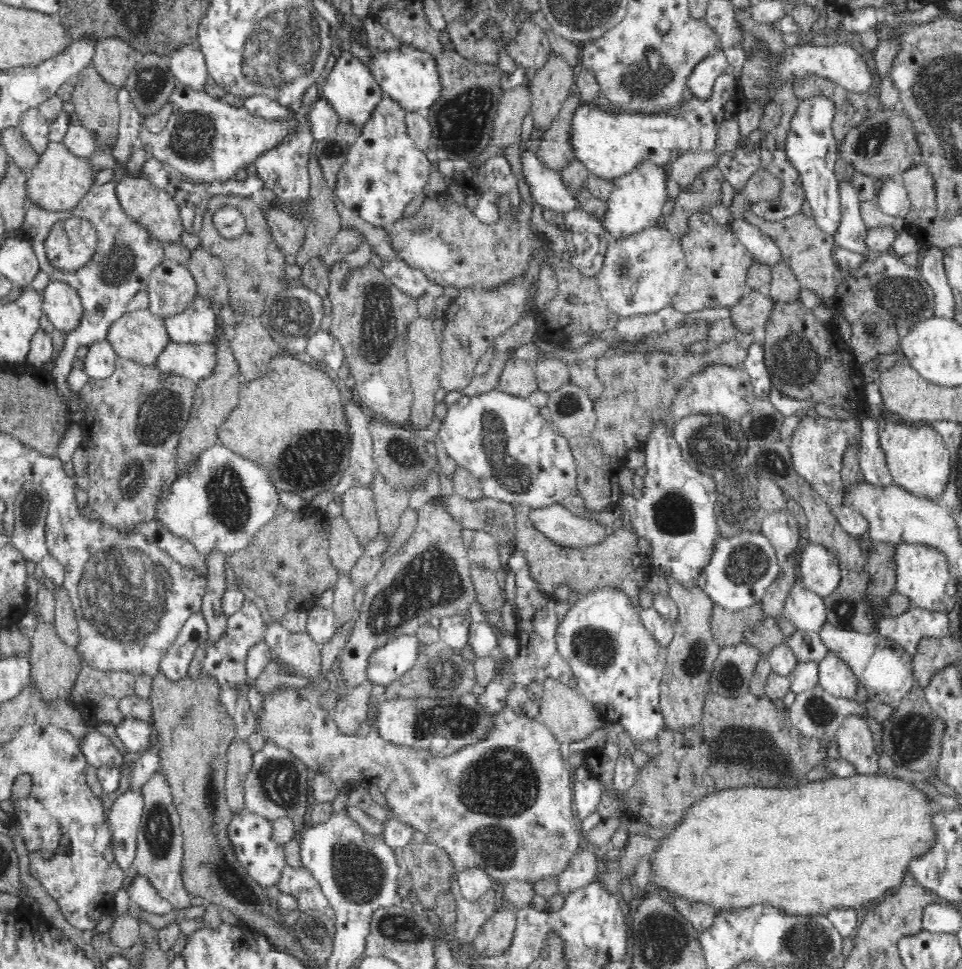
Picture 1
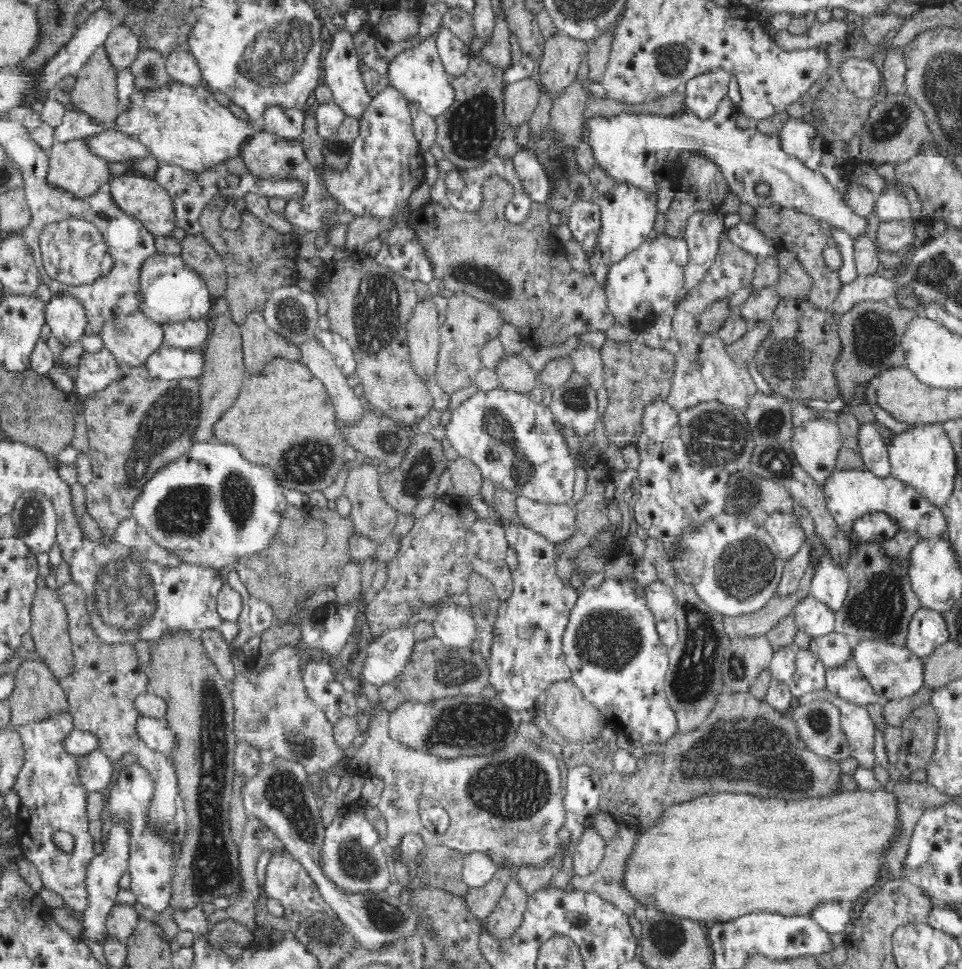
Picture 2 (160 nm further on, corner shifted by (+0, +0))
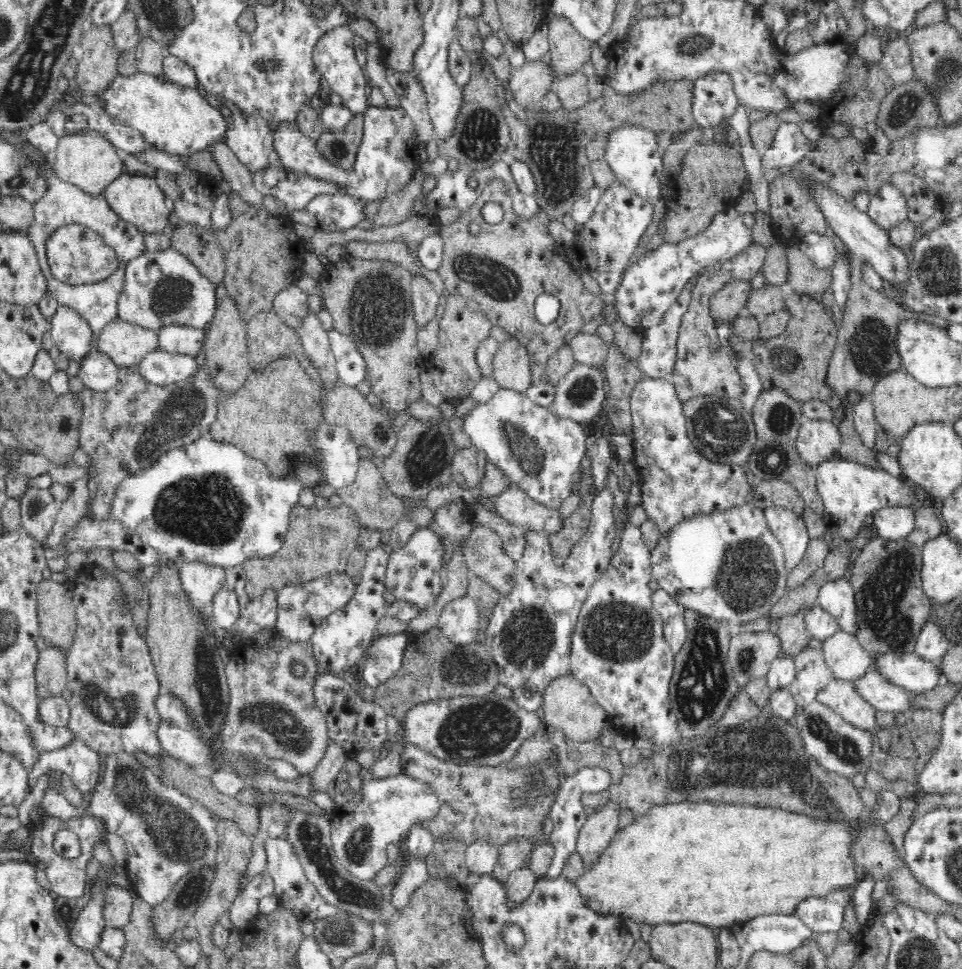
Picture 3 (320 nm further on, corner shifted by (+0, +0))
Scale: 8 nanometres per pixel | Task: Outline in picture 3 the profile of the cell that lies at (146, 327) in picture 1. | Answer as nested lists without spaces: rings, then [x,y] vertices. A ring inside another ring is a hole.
[[[120,317],[110,322],[96,337],[99,350],[106,353],[120,369],[138,366],[146,354],[159,347],[159,333],[126,322]]]

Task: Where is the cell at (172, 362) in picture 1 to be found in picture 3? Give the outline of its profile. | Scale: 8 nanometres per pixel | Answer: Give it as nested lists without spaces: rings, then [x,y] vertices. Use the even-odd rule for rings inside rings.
[[[158,347],[146,354],[138,365],[139,373],[155,385],[169,385],[192,376],[201,366],[201,358],[189,354],[171,353]]]

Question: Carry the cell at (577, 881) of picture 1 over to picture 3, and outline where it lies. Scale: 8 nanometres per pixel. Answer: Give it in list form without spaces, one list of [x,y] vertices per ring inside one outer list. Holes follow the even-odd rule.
[[[606,804],[604,808],[590,814],[579,830],[575,850],[582,858],[585,869],[598,864],[612,838],[617,834],[620,812],[616,804]]]

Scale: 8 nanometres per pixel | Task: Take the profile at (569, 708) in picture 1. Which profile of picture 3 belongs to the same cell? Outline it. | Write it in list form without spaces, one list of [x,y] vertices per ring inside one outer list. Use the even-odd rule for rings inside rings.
[[[571,673],[550,682],[546,687],[541,707],[546,728],[550,731],[559,729],[574,741],[594,741],[601,734],[602,729],[609,726],[606,711],[596,702],[587,686]]]

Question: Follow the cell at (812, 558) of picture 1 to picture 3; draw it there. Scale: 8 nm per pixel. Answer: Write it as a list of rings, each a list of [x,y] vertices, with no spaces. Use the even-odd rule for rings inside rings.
[[[844,577],[826,582],[818,590],[817,604],[838,621],[840,630],[852,634],[857,629],[855,601],[853,586]]]

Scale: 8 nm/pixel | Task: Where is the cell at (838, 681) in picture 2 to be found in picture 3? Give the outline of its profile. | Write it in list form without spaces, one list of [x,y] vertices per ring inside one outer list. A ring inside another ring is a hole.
[[[869,669],[864,676],[851,681],[855,691],[869,702],[876,711],[895,712],[901,716],[912,708],[911,694],[890,684],[876,671]]]

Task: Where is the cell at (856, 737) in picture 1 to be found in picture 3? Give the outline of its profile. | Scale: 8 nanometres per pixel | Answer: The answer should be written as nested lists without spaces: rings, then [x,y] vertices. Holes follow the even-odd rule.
[[[830,681],[815,700],[830,707],[854,728],[871,732],[876,726],[875,708],[855,691],[851,681]]]

